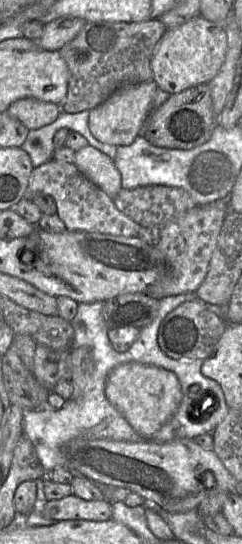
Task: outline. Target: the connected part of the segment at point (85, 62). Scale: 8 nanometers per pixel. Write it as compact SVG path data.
M159 19L142 22L87 22L76 37L59 49L69 70L69 82L61 111L79 113L91 110L105 102L113 92L125 84L138 84L153 80L151 59L167 27Z

